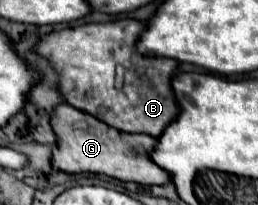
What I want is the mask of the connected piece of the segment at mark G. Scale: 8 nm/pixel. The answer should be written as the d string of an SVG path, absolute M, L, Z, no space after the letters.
M57 105L51 115L51 125L59 139L59 147L53 155L53 165L65 173L101 173L119 181L133 181L139 185L171 183L171 175L151 161L151 153L157 147L157 137L117 131L105 125L101 119L71 105Z

